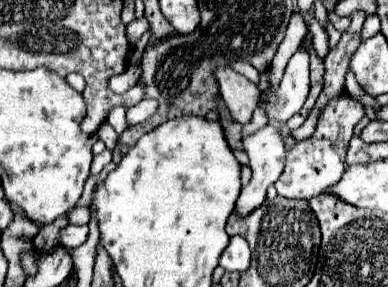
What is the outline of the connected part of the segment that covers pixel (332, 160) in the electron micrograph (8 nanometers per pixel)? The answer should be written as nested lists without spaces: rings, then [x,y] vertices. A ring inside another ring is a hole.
[[[340,95],[336,101],[328,103],[324,107],[324,113],[320,113],[316,133],[306,141],[298,141],[296,147],[288,151],[284,173],[276,181],[278,195],[288,199],[310,199],[310,197],[318,197],[328,187],[336,185],[336,181],[340,181],[340,177],[346,171],[346,163],[344,163],[346,149],[354,135],[354,127],[362,117],[364,117],[364,107],[352,97]]]

